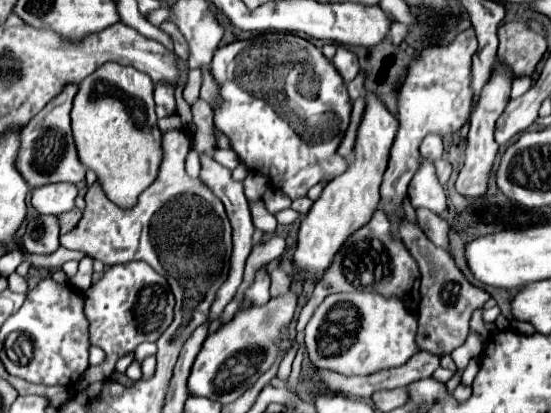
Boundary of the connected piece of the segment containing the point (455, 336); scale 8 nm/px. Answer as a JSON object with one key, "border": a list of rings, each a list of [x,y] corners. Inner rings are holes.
{"border":[[[407,217],[399,223],[399,237],[409,249],[409,253],[415,257],[421,269],[421,303],[419,303],[419,329],[415,343],[419,351],[427,351],[433,355],[445,355],[463,345],[463,341],[469,335],[469,321],[473,311],[481,309],[485,301],[489,299],[489,293],[471,285],[463,273],[455,267],[455,261],[449,257],[449,253],[443,247],[433,245],[425,233],[411,223]]]}

